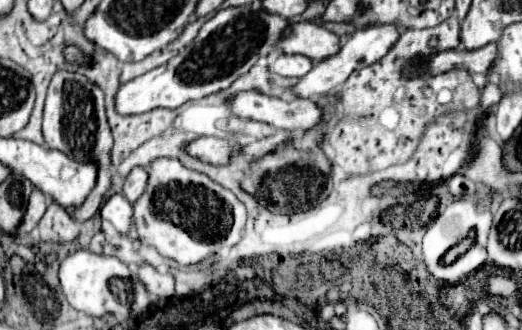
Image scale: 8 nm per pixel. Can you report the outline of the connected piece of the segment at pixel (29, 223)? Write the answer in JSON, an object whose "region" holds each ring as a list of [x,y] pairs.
{"region":[[[34,189],[32,195],[30,195],[30,203],[28,203],[28,211],[26,211],[26,215],[24,215],[24,221],[22,221],[22,225],[18,227],[18,233],[22,233],[22,231],[32,231],[32,229],[38,225],[38,221],[42,219],[42,215],[44,215],[44,211],[46,211],[46,205],[48,205],[46,195],[40,193],[40,189]]]}

